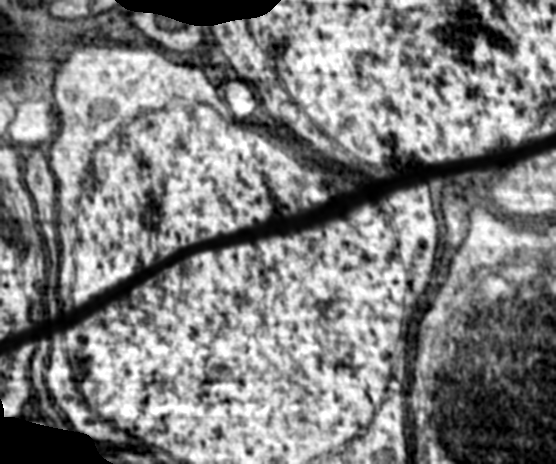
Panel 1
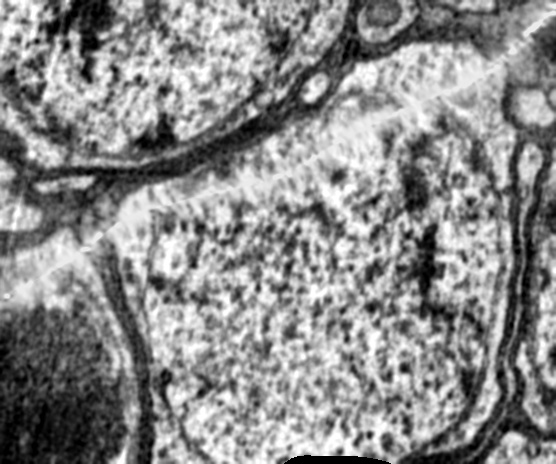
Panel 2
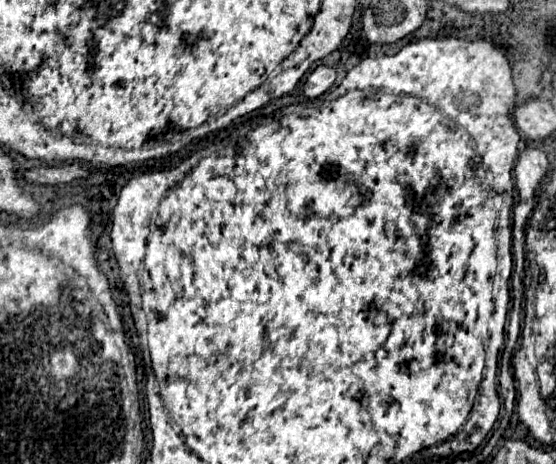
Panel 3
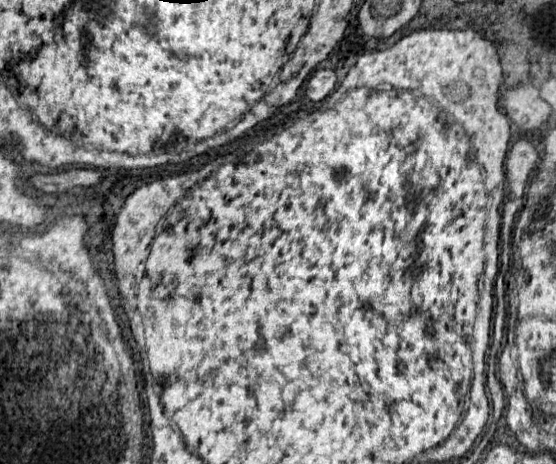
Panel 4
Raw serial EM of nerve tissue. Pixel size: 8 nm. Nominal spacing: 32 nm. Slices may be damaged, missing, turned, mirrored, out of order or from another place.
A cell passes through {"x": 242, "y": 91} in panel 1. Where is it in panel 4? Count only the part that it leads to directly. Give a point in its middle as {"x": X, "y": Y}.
{"x": 321, "y": 84}

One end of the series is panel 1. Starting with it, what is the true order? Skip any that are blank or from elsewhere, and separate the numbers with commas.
1, 2, 4, 3

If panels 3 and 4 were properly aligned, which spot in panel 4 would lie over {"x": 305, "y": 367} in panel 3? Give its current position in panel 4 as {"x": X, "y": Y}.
{"x": 307, "y": 366}

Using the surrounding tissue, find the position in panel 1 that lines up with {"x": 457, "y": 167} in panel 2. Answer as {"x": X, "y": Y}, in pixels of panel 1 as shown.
{"x": 109, "y": 187}

